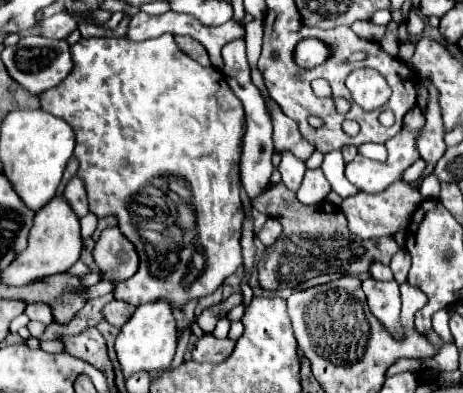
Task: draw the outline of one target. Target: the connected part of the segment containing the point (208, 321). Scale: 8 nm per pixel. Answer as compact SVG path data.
M240 292L232 294L230 298L222 300L222 302L220 302L220 304L216 304L216 306L206 308L206 310L196 318L196 322L198 322L198 326L200 326L204 332L212 332L212 330L214 330L214 326L216 326L216 322L218 322L218 320L228 312L228 310L232 310L232 308L234 308L234 306L238 306L238 304L242 304Z

